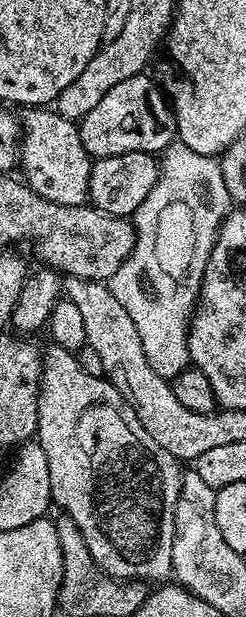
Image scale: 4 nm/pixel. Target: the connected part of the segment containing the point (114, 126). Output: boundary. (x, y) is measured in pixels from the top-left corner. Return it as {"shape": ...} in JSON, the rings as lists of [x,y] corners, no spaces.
{"shape":[[[146,73],[133,75],[128,77],[128,81],[120,81],[116,85],[112,85],[112,89],[108,89],[108,93],[104,93],[104,97],[100,97],[100,105],[96,105],[96,109],[92,109],[78,123],[80,141],[91,157],[103,159],[120,153],[136,153],[137,151],[162,153],[167,146],[175,142],[178,126],[174,108],[164,94],[163,88],[155,80],[154,84],[148,76],[149,74]]]}

